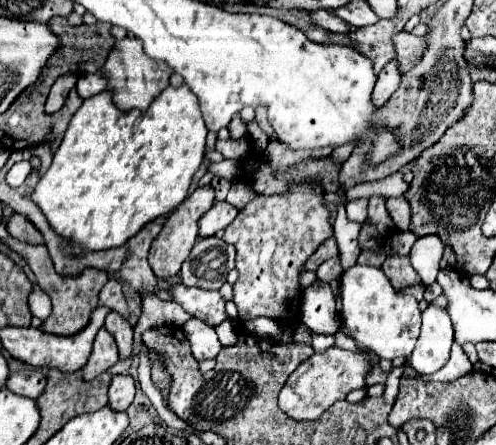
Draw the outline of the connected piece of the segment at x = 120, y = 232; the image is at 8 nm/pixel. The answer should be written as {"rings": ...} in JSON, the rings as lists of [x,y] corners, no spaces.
{"rings":[[[185,83],[181,87],[169,85],[163,89],[145,111],[121,111],[113,103],[111,91],[97,93],[95,97],[85,99],[73,115],[61,145],[53,153],[51,167],[33,191],[33,201],[41,207],[57,233],[77,243],[75,253],[119,247],[145,223],[167,215],[167,211],[177,207],[187,197],[193,175],[203,163],[205,137],[207,127],[201,117],[197,95],[193,95]]]}

